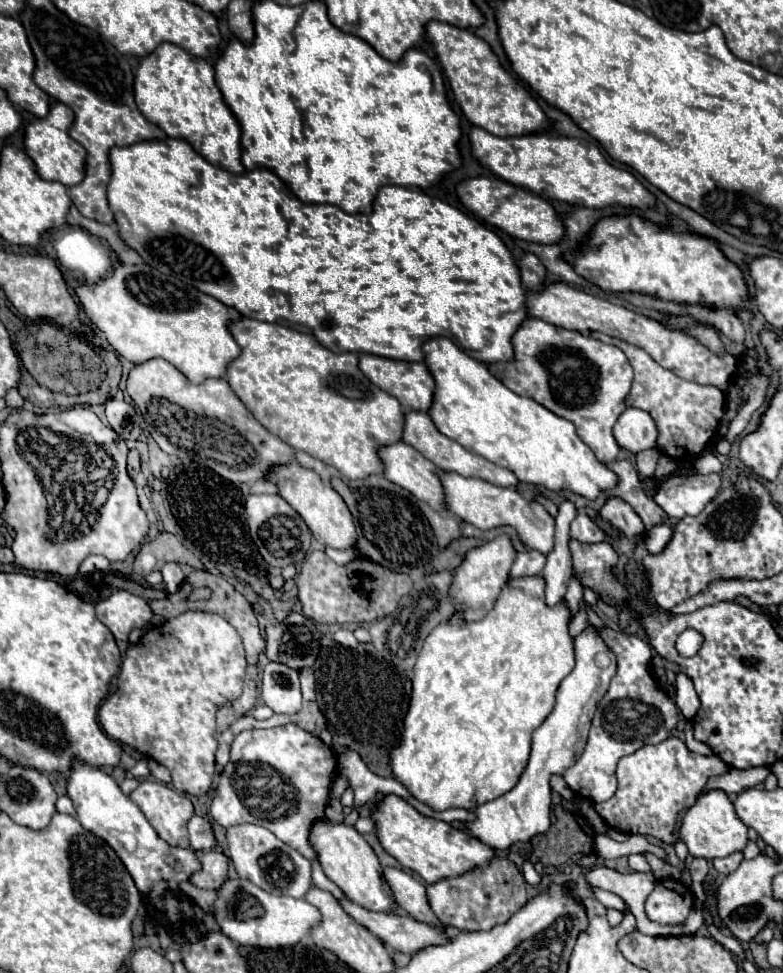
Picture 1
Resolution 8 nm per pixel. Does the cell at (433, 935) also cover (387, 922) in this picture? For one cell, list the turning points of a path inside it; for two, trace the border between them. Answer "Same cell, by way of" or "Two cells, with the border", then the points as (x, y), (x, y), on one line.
Same cell, by way of (410, 925)

